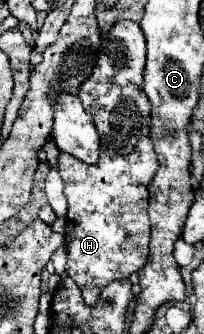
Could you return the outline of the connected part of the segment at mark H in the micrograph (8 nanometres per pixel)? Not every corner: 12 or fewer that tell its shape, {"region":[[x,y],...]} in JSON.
{"region":[[116,22],[78,98],[98,164],[60,152],[66,274],[92,306],[148,262],[146,40]]}

